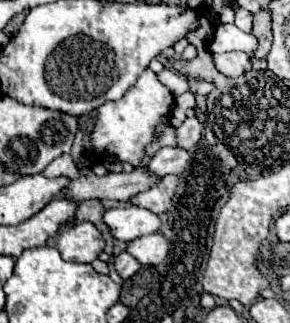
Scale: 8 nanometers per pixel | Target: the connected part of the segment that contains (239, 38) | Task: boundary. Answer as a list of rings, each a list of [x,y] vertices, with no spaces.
[[[217,24],[215,28],[215,40],[209,42],[207,50],[211,54],[241,50],[247,54],[255,54],[259,46],[259,40],[251,32],[241,32],[235,24]]]

